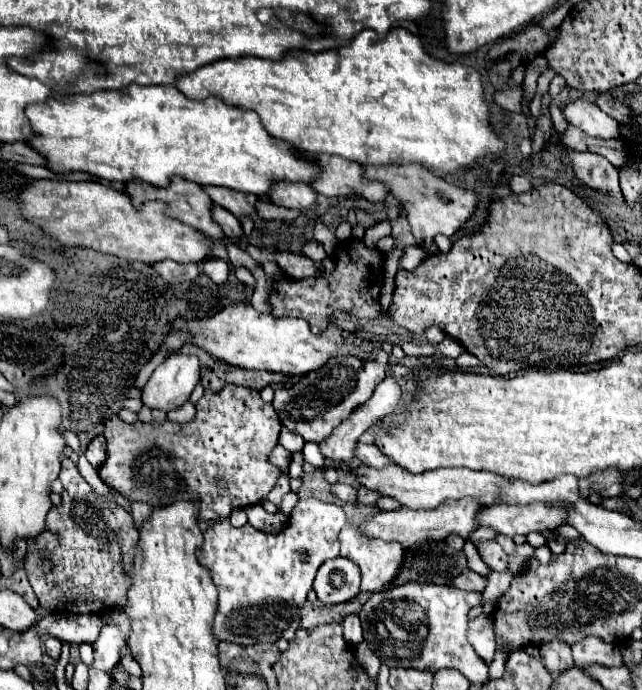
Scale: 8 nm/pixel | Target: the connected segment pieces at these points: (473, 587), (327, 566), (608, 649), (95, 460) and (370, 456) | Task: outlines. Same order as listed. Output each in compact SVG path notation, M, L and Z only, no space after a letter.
M464 569L464 573L460 573L460 577L452 581L452 585L462 591L482 591L486 585L486 579L480 577L478 573L472 573L470 569Z
M344 557L324 561L316 573L314 591L326 605L350 601L360 591L360 567Z
M586 637L584 641L576 643L572 647L572 653L574 653L574 665L582 669L590 665L606 665L606 667L622 665L620 649L604 641L598 641L598 637Z
M100 435L100 437L94 437L92 441L90 441L90 445L88 445L88 449L86 449L86 459L94 465L94 467L100 467L102 465L102 461L106 459L106 441L104 441L104 437Z
M358 443L356 449L354 449L354 455L358 461L362 461L364 465L370 465L370 467L376 467L376 469L382 469L386 465L392 465L388 461L388 457L384 457L376 445L364 445L364 443Z

